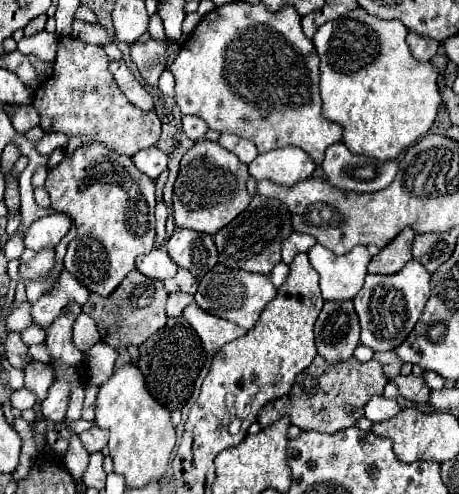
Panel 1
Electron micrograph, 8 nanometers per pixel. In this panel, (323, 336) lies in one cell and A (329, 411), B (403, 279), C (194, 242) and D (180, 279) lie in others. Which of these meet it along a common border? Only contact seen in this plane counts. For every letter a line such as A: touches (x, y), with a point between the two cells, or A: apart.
A: touches (333, 362)
B: touches (358, 320)
C: apart
D: apart

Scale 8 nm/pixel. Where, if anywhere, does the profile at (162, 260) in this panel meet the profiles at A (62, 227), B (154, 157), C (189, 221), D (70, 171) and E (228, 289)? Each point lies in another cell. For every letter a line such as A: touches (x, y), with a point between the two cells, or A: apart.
A: apart
B: apart
C: apart
D: touches (141, 255)
E: apart

